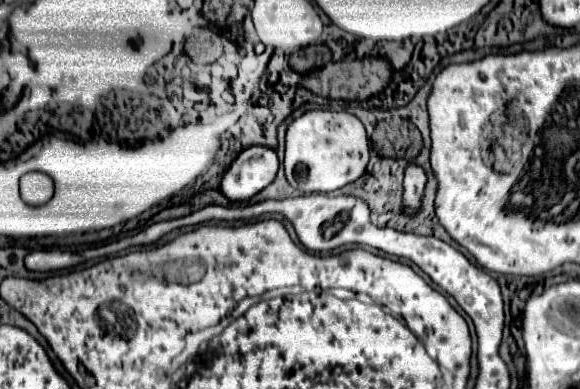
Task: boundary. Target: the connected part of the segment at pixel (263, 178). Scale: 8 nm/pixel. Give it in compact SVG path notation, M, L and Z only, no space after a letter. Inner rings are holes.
M268 146L244 148L222 176L220 190L232 200L248 200L266 188L278 170L278 156Z

